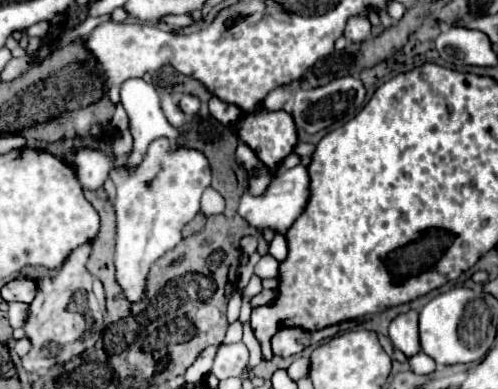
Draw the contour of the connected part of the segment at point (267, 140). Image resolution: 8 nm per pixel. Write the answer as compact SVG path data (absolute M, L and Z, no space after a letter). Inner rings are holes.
M211 96L211 100L209 100L209 112L211 112L211 116L217 122L221 122L225 126L233 126L235 130L239 130L241 142L245 142L249 148L255 150L255 154L259 156L259 160L265 166L269 166L271 174L277 170L279 162L287 154L293 152L293 146L297 144L297 130L293 126L293 118L289 118L289 114L283 112L283 110L271 112L265 106L257 106L253 112L243 112L239 106L227 104L227 102L219 100L217 96Z

